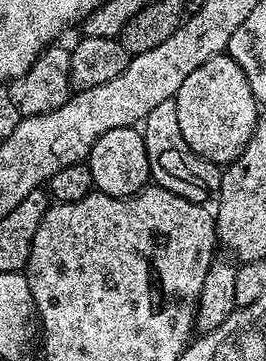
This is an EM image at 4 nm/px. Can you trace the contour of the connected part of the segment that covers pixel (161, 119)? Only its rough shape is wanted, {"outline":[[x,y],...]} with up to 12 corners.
{"outline":[[174,100],[141,122],[154,184],[198,205],[223,169],[197,155]]}

